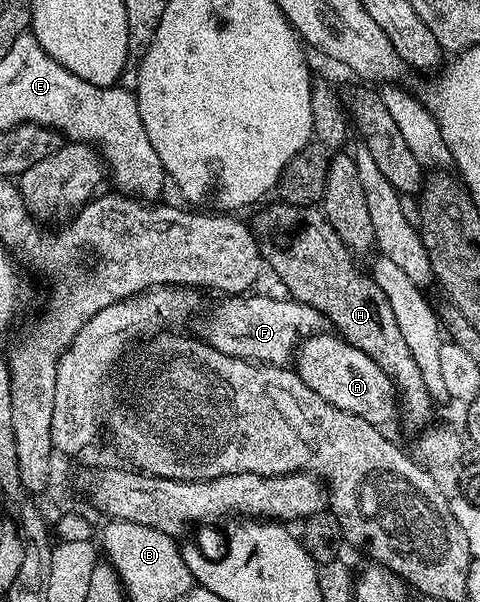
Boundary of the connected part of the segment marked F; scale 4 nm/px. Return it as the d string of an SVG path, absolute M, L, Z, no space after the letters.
M228 295L212 309L212 318L204 325L203 340L213 345L218 351L222 351L231 357L241 357L247 361L263 363L265 365L287 366L288 361L293 360L298 346L303 338L311 337L325 328L324 316L314 307L306 307L302 303L291 299L279 301L276 297L252 297L253 295Z

